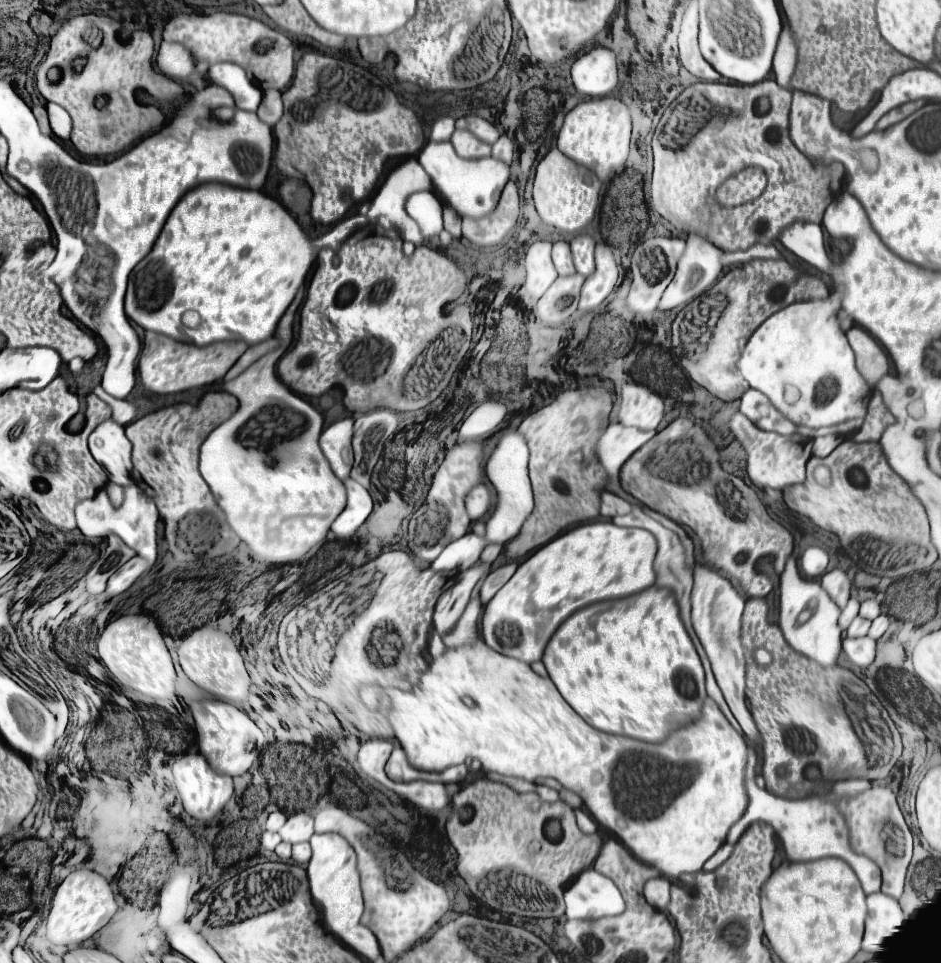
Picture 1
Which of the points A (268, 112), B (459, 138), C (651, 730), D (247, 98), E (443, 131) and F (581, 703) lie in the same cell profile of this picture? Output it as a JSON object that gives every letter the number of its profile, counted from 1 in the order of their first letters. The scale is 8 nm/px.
{"A":1,"B":2,"C":3,"D":4,"E":5,"F":3}

